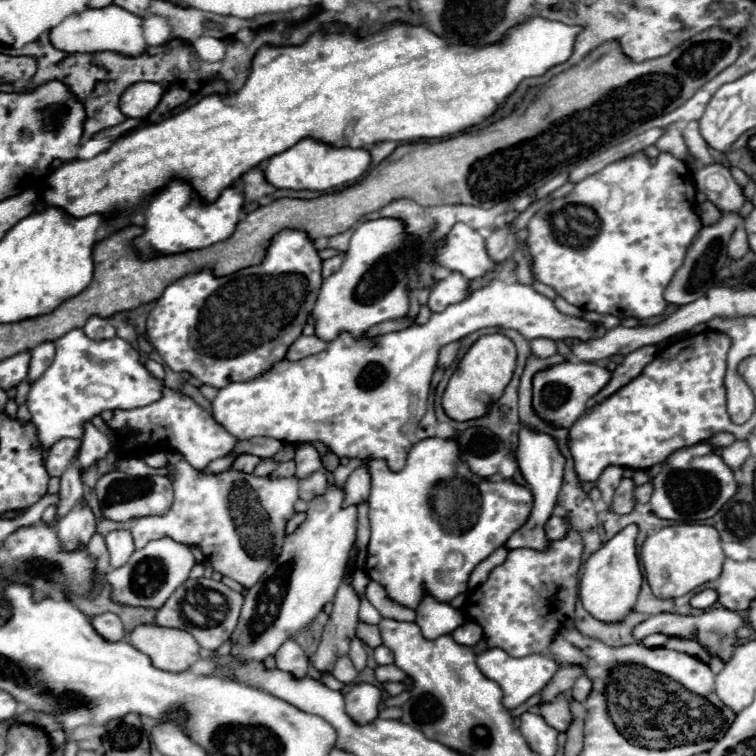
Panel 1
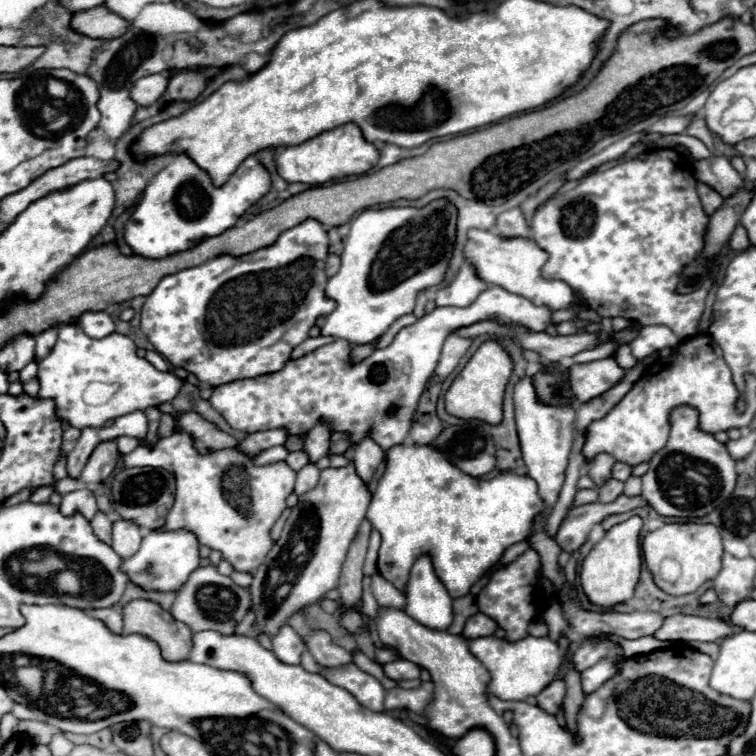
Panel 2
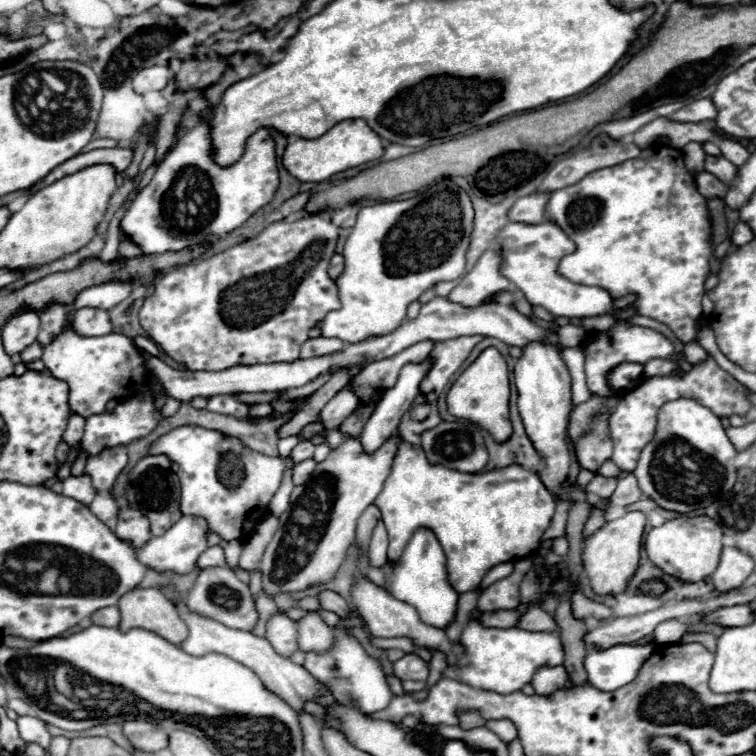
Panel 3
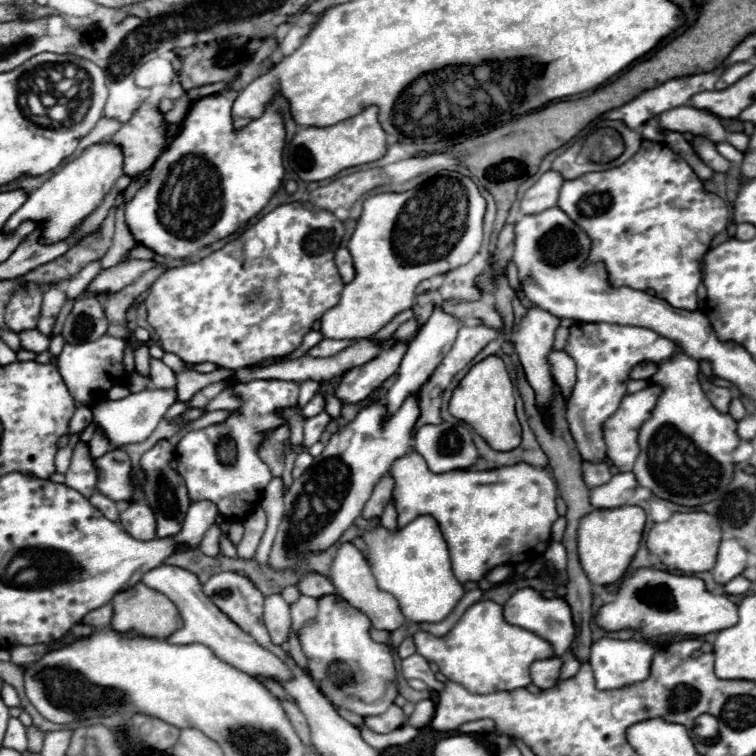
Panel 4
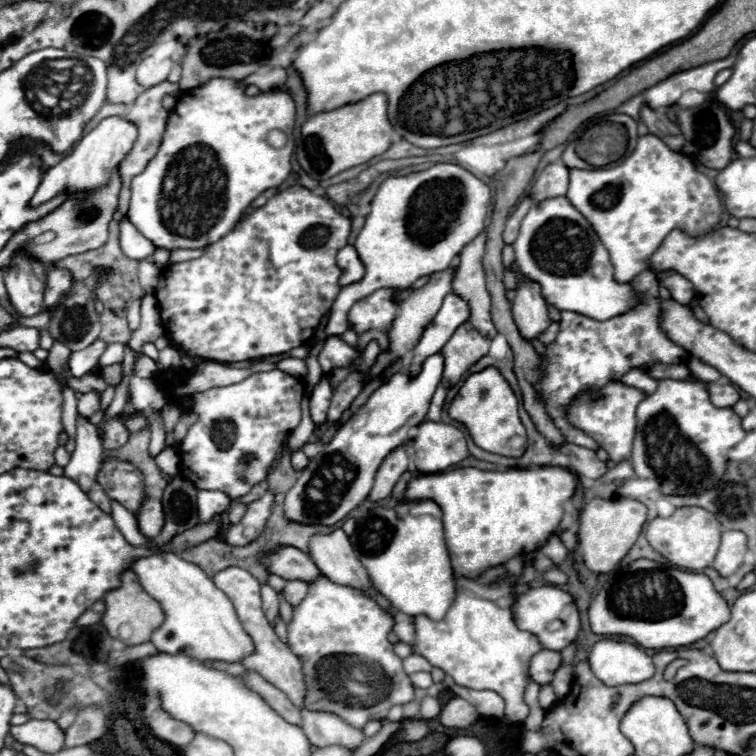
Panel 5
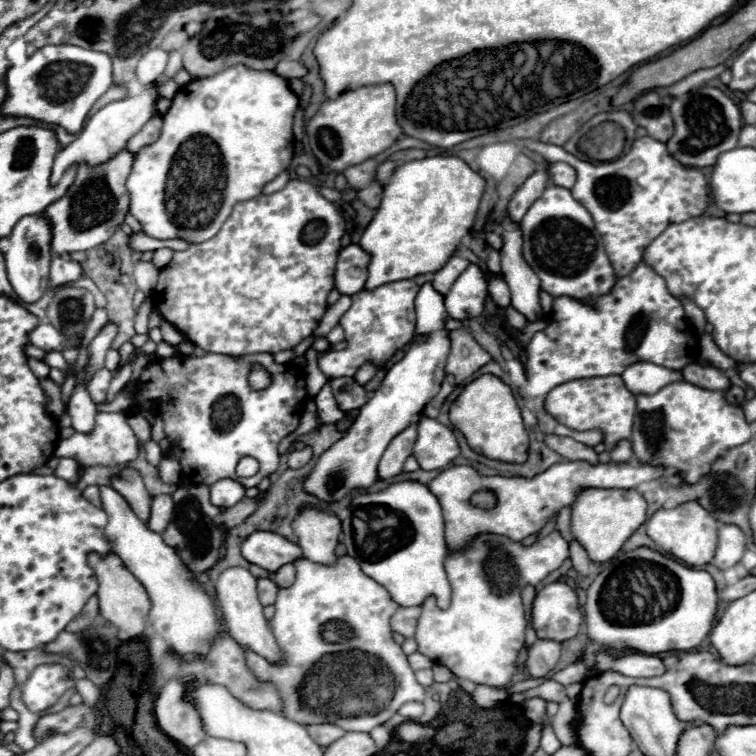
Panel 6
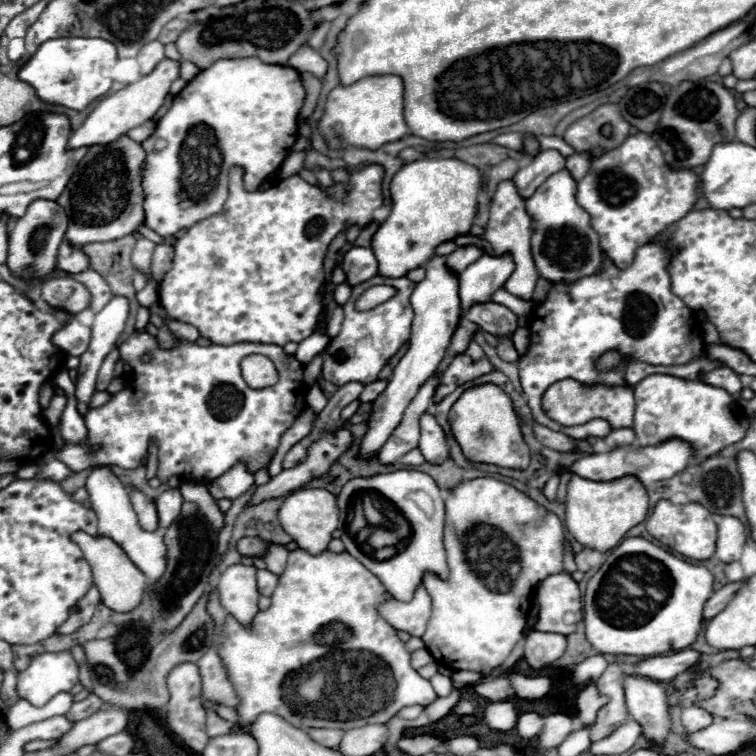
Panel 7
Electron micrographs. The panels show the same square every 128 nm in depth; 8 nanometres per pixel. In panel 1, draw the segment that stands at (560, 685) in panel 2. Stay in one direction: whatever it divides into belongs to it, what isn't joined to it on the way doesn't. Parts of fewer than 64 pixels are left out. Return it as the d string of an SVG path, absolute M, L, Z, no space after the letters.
M558 696L552 704L540 706L540 716L558 732L566 732L572 724L572 714L568 708L568 700L564 696Z

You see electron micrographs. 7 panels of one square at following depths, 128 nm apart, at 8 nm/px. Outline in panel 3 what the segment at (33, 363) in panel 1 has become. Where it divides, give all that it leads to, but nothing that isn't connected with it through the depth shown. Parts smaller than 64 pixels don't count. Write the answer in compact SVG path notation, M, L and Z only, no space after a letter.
M50 304L46 310L40 312L40 334L38 342L42 346L50 344L64 328L66 322L66 310L62 304Z

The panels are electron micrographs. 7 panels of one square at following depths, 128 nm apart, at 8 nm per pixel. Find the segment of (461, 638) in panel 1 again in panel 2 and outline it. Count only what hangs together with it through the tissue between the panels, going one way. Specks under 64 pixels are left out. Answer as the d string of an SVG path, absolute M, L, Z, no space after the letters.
M474 614L472 618L468 618L466 626L464 626L464 632L462 636L466 640L472 640L472 638L482 638L482 636L492 636L496 632L496 622L484 614Z

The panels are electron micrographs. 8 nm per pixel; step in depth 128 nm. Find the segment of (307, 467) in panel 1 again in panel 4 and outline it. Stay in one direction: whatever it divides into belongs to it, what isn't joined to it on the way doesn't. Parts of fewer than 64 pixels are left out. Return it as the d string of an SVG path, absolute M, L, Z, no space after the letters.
M392 340L384 342L382 352L376 360L370 360L360 368L352 368L342 376L342 382L336 388L336 398L342 404L358 404L368 398L372 390L376 390L386 378L390 378L398 370L406 348L406 344L396 344Z

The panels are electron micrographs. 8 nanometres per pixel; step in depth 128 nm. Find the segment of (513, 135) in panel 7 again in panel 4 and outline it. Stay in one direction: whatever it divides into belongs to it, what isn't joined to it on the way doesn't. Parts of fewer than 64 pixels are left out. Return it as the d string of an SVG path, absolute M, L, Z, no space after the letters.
M644 140L642 148L618 168L590 172L576 180L566 180L560 188L556 204L574 224L578 224L592 246L586 264L602 262L608 272L608 282L614 288L628 286L634 290L652 290L656 298L678 310L696 310L696 288L702 282L700 262L710 248L710 240L728 226L730 210L722 198L704 192L702 180L692 172L688 162L672 152L666 144Z

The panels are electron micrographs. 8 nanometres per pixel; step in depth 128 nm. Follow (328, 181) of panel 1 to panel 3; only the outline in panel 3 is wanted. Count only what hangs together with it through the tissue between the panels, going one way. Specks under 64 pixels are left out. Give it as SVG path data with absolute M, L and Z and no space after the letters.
M344 120L320 138L290 138L282 156L282 164L300 182L324 182L342 170L356 168L366 162L376 162L382 158L382 154L384 148L380 136L376 136L368 124L364 124L364 120Z

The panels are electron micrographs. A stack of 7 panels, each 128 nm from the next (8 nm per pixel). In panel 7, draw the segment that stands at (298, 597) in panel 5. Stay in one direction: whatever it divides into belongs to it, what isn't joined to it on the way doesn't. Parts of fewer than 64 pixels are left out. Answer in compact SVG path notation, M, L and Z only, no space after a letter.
M272 544L268 554L264 556L264 562L266 562L266 568L276 574L276 576L282 576L282 572L286 570L286 558L288 558L288 550L280 544Z

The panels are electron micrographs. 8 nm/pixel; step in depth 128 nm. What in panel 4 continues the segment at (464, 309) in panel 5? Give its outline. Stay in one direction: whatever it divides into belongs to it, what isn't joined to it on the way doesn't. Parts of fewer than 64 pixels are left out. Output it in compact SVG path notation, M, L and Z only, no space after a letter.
M438 306L434 308L434 312L428 318L428 322L420 328L420 334L410 342L410 346L408 346L408 350L406 350L402 362L400 362L398 378L396 378L394 386L388 390L388 394L386 394L386 400L384 400L386 418L394 416L394 412L406 402L406 398L410 398L410 396L420 392L422 384L432 376L434 368L440 364L440 360L446 356L446 352L452 348L458 328L460 328L460 322L456 318L452 318L446 312L442 312Z

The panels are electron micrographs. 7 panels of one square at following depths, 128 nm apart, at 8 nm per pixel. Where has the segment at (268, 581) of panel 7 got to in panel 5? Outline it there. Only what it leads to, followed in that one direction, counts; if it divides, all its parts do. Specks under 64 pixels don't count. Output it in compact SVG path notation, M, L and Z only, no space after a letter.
M268 584L262 586L262 602L264 602L264 614L266 614L268 622L274 626L276 618L280 614L280 598L278 598L278 592Z

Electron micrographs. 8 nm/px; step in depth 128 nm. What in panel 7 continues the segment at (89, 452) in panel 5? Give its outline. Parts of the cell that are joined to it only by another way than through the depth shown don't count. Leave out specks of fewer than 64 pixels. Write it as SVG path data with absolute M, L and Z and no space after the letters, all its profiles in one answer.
M112 298L108 306L104 306L102 312L96 314L96 320L92 324L92 340L86 348L86 352L80 356L78 366L78 380L76 380L76 408L82 416L90 410L90 400L94 394L94 384L98 370L108 356L108 352L116 346L116 340L120 338L124 324L128 318L128 300L126 298Z

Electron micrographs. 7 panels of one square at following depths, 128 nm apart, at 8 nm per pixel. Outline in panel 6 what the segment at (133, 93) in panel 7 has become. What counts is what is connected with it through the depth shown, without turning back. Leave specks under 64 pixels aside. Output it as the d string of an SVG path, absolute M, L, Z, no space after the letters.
M148 84L140 96L134 96L134 98L124 98L124 100L116 100L116 102L110 102L108 106L104 106L102 110L98 110L94 116L88 118L88 122L84 124L82 132L76 136L76 140L62 148L58 154L56 154L56 160L54 160L54 166L52 166L52 186L58 184L58 180L62 178L62 174L74 166L74 164L88 164L88 166L98 166L98 164L104 164L108 162L110 158L114 158L122 148L126 148L128 140L140 132L140 128L152 118L152 110L154 110L154 104L156 104L156 90L154 90L154 84Z

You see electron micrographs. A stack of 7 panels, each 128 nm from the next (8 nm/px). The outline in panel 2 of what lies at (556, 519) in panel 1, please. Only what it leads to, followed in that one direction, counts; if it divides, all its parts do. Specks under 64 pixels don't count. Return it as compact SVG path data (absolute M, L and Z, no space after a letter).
M618 496L612 504L586 504L572 506L566 514L566 520L560 524L554 540L566 552L574 552L588 538L592 526L602 522L610 514L630 512L642 504L642 496Z

